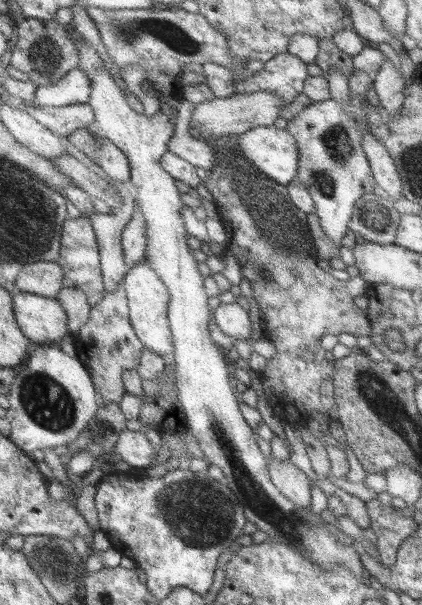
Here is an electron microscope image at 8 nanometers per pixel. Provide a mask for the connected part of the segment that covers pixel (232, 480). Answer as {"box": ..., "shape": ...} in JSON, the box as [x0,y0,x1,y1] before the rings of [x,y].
{"box":[74,35,362,580],"shape":[[[79,35],[74,38],[79,52],[77,67],[88,75],[90,81],[87,104],[94,115],[91,126],[127,158],[130,168],[128,179],[135,190],[134,203],[144,221],[143,260],[167,290],[166,318],[173,347],[170,358],[173,360],[174,387],[187,431],[203,451],[203,460],[223,472],[224,482],[243,509],[243,518],[259,531],[267,533],[267,540],[288,545],[320,569],[331,569],[333,566],[345,568],[359,580],[362,565],[353,550],[353,539],[333,524],[323,522],[309,509],[291,504],[270,482],[267,462],[255,443],[254,431],[243,421],[238,395],[229,387],[230,363],[223,358],[223,353],[212,342],[207,330],[207,322],[212,317],[209,317],[208,297],[203,289],[204,278],[199,274],[196,261],[185,242],[186,231],[180,216],[184,205],[175,180],[159,167],[159,158],[166,152],[167,142],[174,131],[170,119],[176,118],[177,101],[161,98],[158,111],[149,117],[131,110],[95,50]]]}

